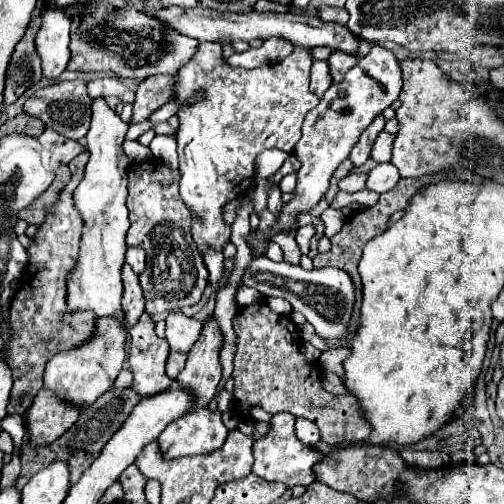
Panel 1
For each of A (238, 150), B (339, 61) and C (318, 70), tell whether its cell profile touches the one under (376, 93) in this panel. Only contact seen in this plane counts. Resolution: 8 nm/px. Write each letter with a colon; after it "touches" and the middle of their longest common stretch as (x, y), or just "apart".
A: touches (303, 123)
B: touches (346, 72)
C: touches (326, 90)

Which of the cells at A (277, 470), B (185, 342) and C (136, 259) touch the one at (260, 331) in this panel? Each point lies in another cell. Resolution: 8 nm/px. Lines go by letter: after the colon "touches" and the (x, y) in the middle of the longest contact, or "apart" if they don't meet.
A: touches (287, 412)
B: apart
C: apart

